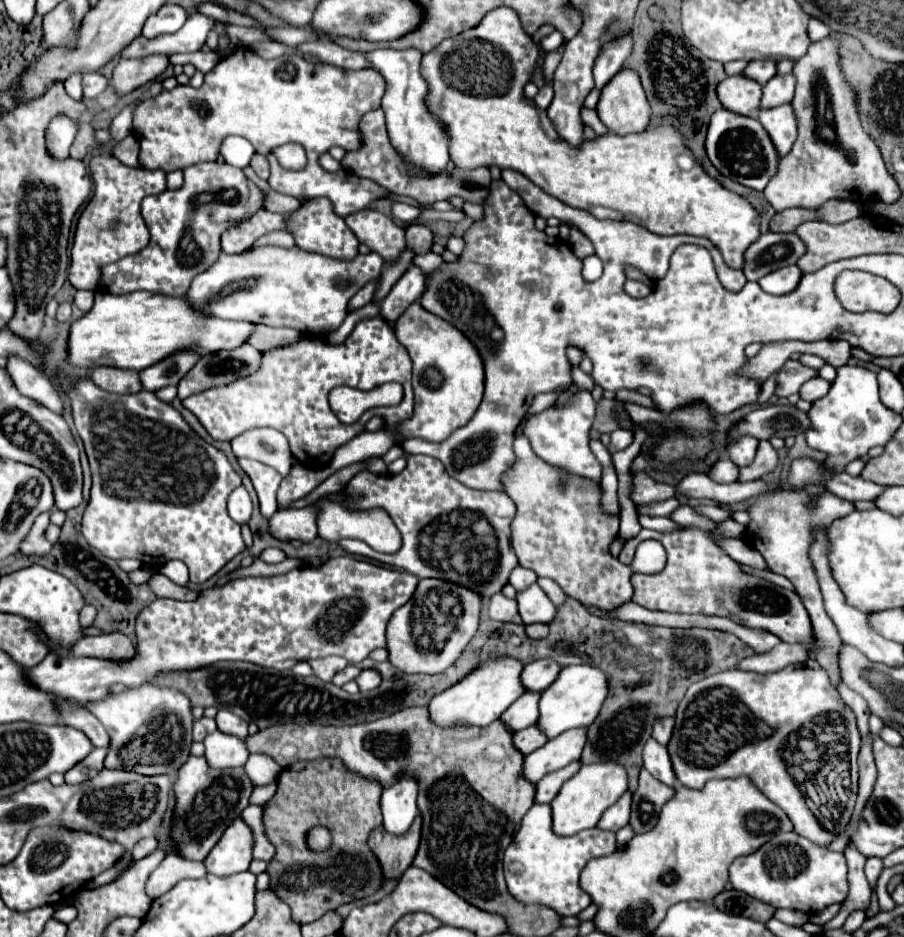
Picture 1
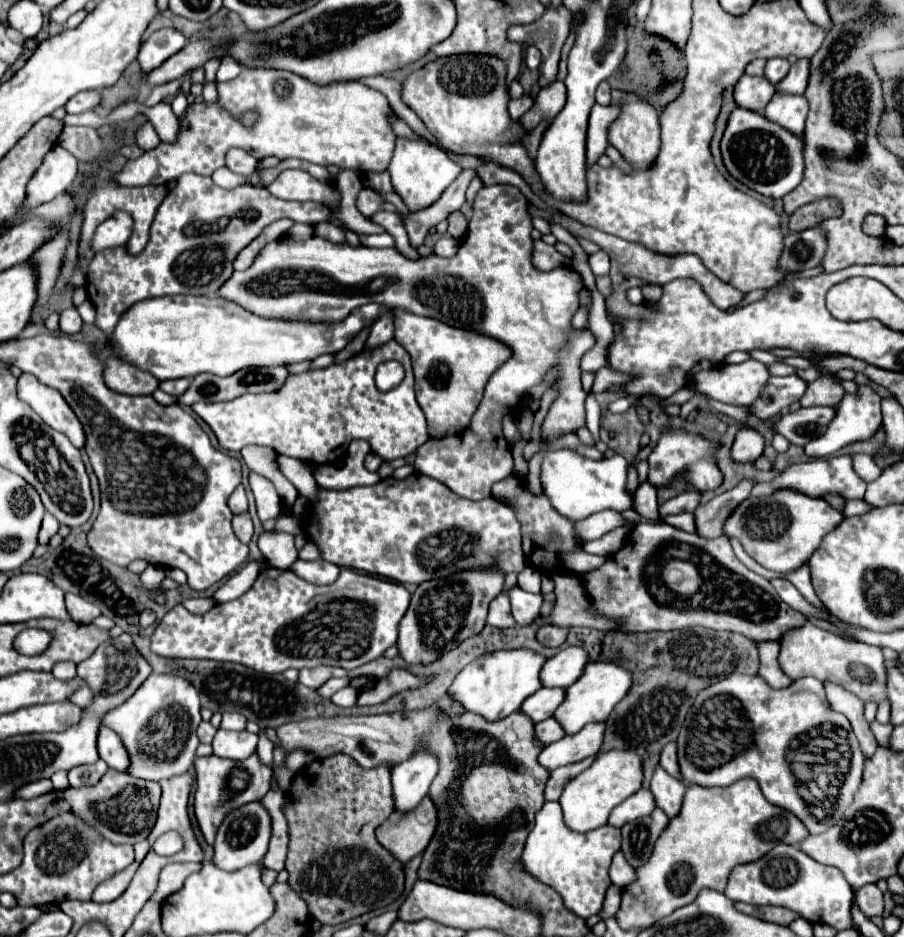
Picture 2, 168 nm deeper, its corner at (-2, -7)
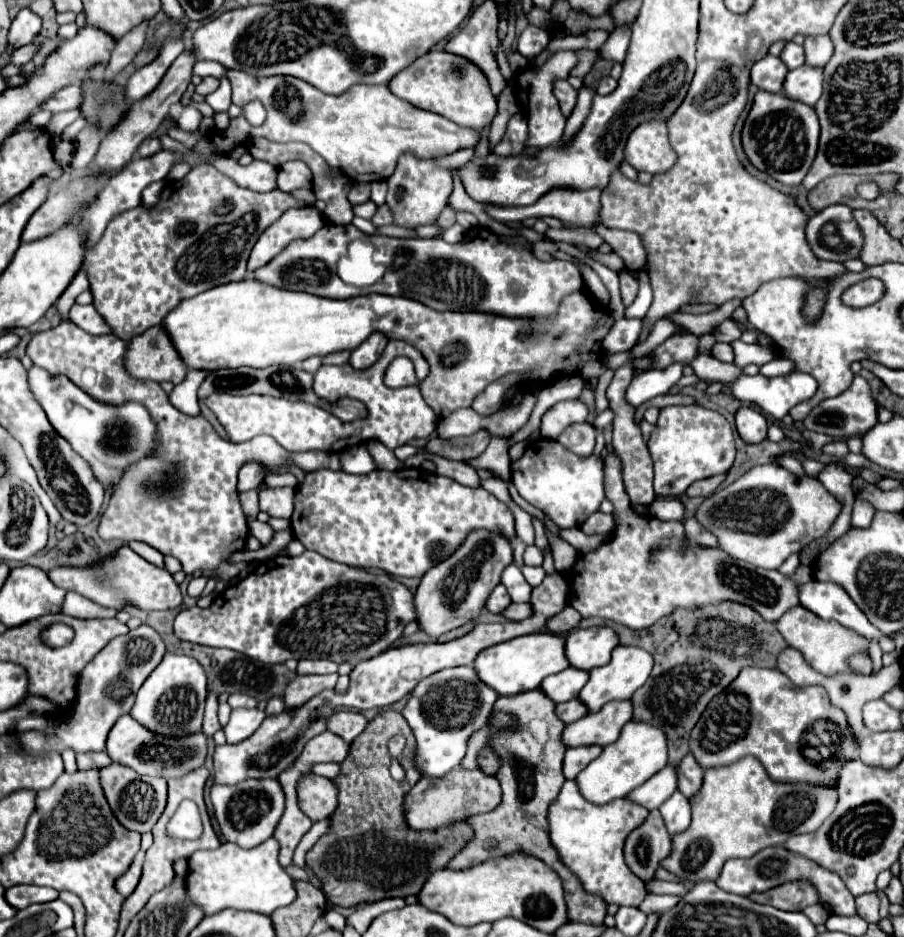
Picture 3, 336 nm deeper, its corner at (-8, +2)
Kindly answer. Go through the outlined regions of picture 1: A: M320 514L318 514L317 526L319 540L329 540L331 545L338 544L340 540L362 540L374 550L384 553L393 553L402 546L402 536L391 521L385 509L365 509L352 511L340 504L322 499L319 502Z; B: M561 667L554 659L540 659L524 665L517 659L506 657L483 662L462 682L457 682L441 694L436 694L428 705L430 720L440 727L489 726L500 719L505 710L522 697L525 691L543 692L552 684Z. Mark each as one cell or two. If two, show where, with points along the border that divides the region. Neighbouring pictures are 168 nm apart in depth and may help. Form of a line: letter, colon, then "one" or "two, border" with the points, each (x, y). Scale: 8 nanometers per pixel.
A: one
B: two, border (524, 665), (519, 674), (519, 680), (526, 690)

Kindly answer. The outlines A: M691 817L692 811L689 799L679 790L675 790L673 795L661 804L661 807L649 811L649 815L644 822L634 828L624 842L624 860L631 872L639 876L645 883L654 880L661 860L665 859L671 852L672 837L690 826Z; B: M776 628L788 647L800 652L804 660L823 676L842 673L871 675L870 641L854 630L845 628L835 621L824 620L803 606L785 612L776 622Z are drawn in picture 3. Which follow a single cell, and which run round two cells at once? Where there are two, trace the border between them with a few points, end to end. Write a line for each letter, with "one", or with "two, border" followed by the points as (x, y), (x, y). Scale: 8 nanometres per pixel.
A: two, border (658, 809), (664, 823), (671, 837)
B: two, border (868, 655), (865, 653), (854, 654), (849, 659), (849, 665), (854, 672)

